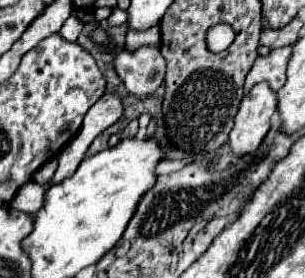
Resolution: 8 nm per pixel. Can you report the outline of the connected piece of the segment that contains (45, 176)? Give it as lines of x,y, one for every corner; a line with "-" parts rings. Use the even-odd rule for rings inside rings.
47,161
47,165
43,165
43,169
39,169
39,173
35,173
33,181
39,185
45,185
53,179
53,173
57,169
57,161

